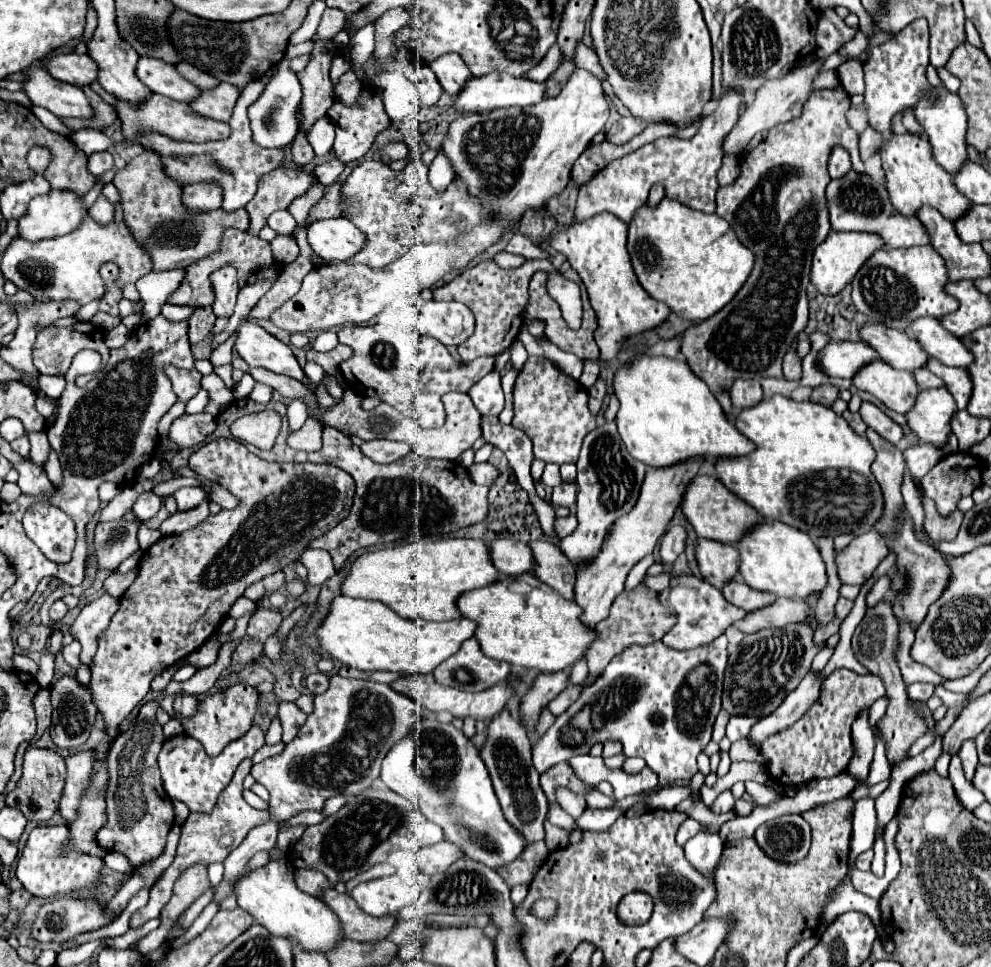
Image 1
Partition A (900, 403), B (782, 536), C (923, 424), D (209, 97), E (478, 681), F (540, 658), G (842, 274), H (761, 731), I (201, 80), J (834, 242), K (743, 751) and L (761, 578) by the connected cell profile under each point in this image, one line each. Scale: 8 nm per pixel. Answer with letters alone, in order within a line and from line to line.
A
B L
C
D
E
F
G J
H
I
K

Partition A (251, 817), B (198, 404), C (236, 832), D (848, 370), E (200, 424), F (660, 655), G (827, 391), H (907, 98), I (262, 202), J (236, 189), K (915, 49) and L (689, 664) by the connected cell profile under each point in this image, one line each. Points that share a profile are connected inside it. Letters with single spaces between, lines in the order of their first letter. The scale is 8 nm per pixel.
A C
B
D
E
F L
G
H K
I
J

